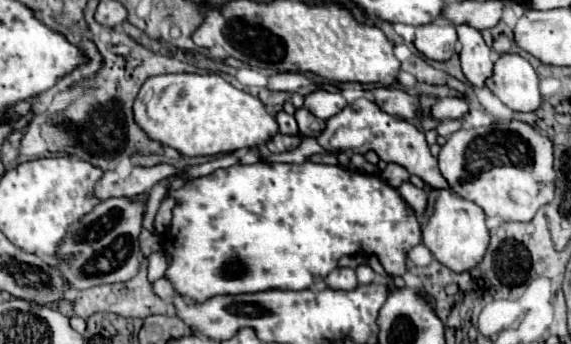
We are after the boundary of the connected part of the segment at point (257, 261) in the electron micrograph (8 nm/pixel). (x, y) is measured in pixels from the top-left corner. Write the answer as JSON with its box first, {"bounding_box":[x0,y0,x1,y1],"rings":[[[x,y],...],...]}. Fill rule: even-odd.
{"bounding_box":[163,161,421,301],"rings":[[[305,161],[301,165],[293,163],[255,163],[255,165],[233,165],[227,169],[217,169],[211,175],[199,177],[183,185],[181,189],[173,191],[173,197],[177,201],[173,209],[173,223],[169,227],[169,233],[163,241],[165,253],[171,257],[169,269],[165,277],[169,277],[177,289],[179,295],[187,295],[195,301],[207,301],[209,297],[215,295],[239,295],[239,293],[257,293],[257,291],[267,291],[267,289],[281,289],[281,291],[301,291],[307,289],[311,283],[325,279],[335,267],[337,261],[343,255],[377,255],[389,275],[403,275],[405,273],[405,261],[407,253],[411,247],[421,243],[421,227],[417,217],[411,213],[411,209],[405,205],[401,195],[397,193],[395,187],[389,187],[389,183],[381,181],[379,177],[373,179],[373,175],[359,173],[355,169],[343,169],[341,165],[319,165]]]}

